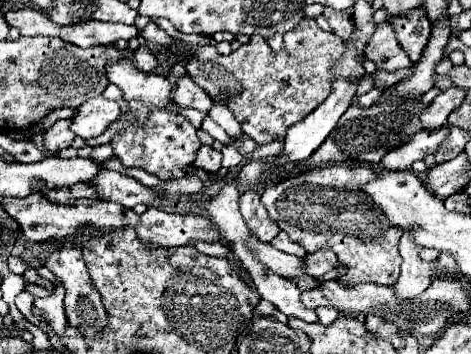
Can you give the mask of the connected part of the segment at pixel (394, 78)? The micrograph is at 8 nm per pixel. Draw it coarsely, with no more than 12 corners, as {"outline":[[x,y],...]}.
{"outline":[[412,66],[398,72],[374,72],[374,86],[386,88],[412,74]]}

